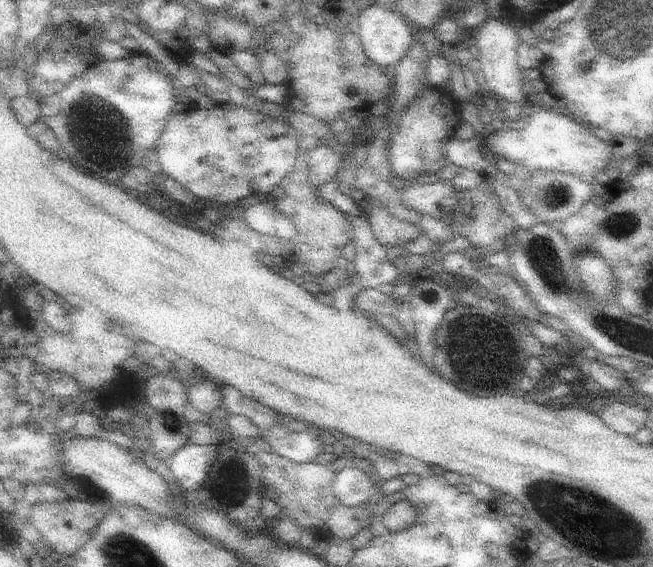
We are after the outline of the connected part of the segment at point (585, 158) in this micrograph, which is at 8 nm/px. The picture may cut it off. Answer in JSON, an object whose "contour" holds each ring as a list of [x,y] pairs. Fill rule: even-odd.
{"contour":[[[530,101],[527,104],[529,108],[527,115],[522,119],[518,125],[512,125],[505,123],[504,128],[492,130],[488,134],[486,130],[485,136],[485,148],[496,157],[496,159],[504,158],[508,162],[514,163],[514,166],[521,165],[528,168],[532,172],[548,173],[548,172],[562,172],[572,175],[577,175],[580,178],[589,179],[589,177],[596,176],[600,172],[607,172],[608,164],[611,160],[611,147],[609,142],[604,142],[598,136],[576,118],[572,118],[560,109],[547,109],[542,106],[538,106]]]}

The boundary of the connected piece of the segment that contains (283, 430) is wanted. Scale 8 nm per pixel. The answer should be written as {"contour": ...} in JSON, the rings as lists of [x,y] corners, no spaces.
{"contour":[[[221,385],[223,405],[229,411],[229,414],[246,416],[246,418],[261,431],[261,438],[272,448],[272,451],[276,452],[280,457],[285,457],[298,463],[312,463],[315,462],[316,457],[323,452],[322,431],[315,425],[304,428],[304,431],[296,432],[295,429],[290,428],[288,420],[281,414],[276,413],[268,406],[256,400],[243,396],[231,385]]]}

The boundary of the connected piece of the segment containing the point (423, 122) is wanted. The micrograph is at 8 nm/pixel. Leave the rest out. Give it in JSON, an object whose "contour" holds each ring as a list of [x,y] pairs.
{"contour":[[[429,86],[428,89],[424,92],[424,97],[420,96],[403,115],[399,128],[391,137],[389,144],[393,175],[397,175],[408,182],[416,181],[419,176],[425,173],[438,175],[442,172],[442,168],[449,164],[446,156],[447,141],[456,134],[457,128],[463,123],[459,108],[462,100],[459,97],[456,98],[452,92],[448,93],[445,88],[440,90],[439,88]]]}

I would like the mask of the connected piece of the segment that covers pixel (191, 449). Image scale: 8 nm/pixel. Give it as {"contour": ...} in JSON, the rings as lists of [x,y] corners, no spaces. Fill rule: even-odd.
{"contour":[[[187,443],[174,454],[169,462],[169,468],[183,490],[192,493],[202,488],[220,449],[221,445]]]}

